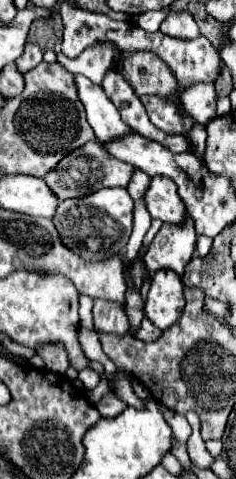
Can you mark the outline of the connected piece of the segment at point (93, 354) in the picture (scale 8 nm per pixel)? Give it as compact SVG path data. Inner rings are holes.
M80 328L78 338L86 356L88 356L90 360L100 362L104 367L106 376L108 378L112 378L118 369L115 364L104 354L98 334L94 330Z

